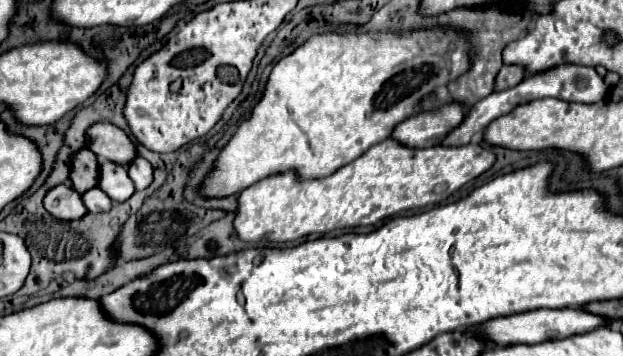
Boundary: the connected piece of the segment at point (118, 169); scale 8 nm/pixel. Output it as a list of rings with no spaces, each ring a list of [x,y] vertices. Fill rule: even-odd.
[[[100,161],[100,185],[98,187],[104,193],[108,193],[108,197],[114,203],[128,201],[136,193],[134,183],[128,177],[128,169],[112,161]]]

